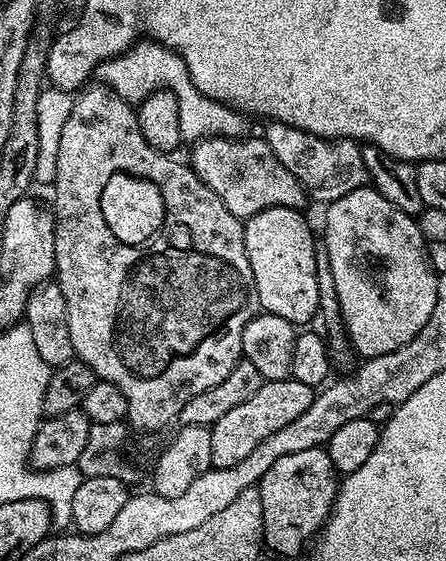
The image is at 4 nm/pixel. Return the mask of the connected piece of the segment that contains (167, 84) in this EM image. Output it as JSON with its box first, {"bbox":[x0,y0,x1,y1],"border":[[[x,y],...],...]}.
{"bbox":[112,39,249,143],"border":[[[140,39],[126,52],[112,59],[116,63],[116,85],[120,85],[124,93],[128,93],[125,101],[129,103],[145,101],[156,89],[169,89],[174,99],[178,99],[180,125],[184,129],[185,142],[195,143],[203,141],[205,137],[249,136],[249,118],[231,105],[223,105],[221,101],[202,95],[202,91],[194,87],[194,79],[190,79],[190,71],[186,71],[186,63],[175,49],[167,49],[155,39]]]}

